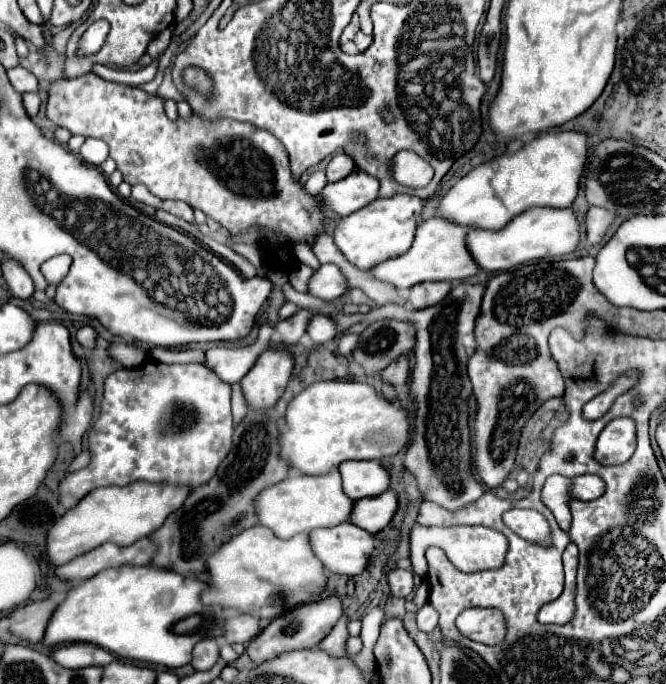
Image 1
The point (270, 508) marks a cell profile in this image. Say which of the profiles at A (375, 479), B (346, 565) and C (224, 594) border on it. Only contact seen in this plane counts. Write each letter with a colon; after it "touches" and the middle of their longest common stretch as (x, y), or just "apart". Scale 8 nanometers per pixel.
A: touches (342, 487)
B: touches (327, 527)
C: touches (279, 536)

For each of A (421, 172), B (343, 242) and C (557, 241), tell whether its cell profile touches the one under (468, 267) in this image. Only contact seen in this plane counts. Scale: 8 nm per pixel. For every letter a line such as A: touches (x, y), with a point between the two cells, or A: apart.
A: apart
B: touches (399, 254)
C: touches (469, 252)

